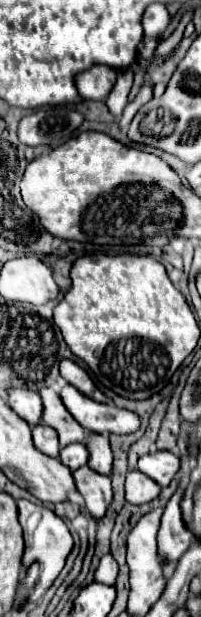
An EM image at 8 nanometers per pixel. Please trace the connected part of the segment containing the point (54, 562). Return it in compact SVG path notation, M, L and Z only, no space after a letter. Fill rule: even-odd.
M19 499L17 507L21 511L21 527L23 527L23 537L25 537L25 553L23 553L23 567L27 569L31 563L39 561L41 563L41 575L39 581L35 585L35 589L29 595L29 601L39 599L53 583L53 579L59 575L59 571L65 565L67 555L73 549L73 537L67 529L67 525L63 523L61 517L57 517L49 507L41 505L41 503L31 503L27 499Z

